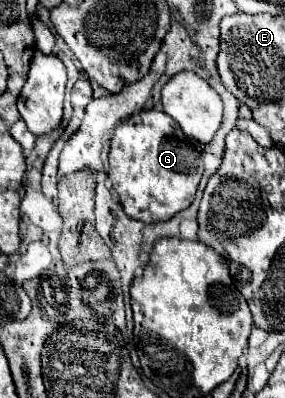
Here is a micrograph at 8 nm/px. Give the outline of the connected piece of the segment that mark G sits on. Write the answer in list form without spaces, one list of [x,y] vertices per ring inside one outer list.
[[[141,110],[127,118],[111,140],[109,180],[119,194],[127,216],[145,224],[169,220],[185,210],[201,180],[201,148],[187,138],[177,122],[159,110]]]

